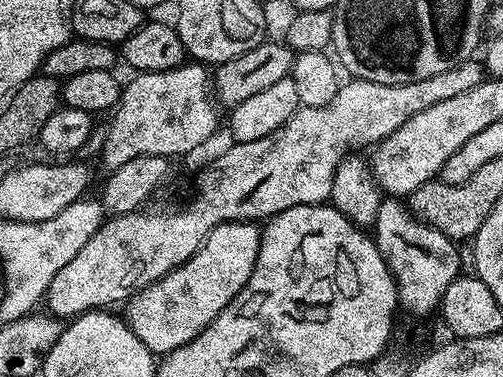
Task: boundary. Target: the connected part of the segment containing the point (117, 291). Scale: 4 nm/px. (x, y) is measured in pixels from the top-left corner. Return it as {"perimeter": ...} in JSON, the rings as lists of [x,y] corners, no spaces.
{"perimeter":[[[469,60],[450,68],[446,72],[438,72],[438,76],[426,76],[426,80],[414,80],[406,84],[378,84],[374,80],[352,78],[345,81],[334,92],[334,97],[321,106],[301,106],[270,136],[262,136],[262,140],[231,143],[229,150],[224,150],[196,178],[196,195],[185,206],[177,210],[148,210],[141,208],[134,214],[118,214],[109,217],[86,240],[82,252],[66,264],[66,268],[58,268],[58,276],[50,280],[48,291],[43,301],[47,313],[61,320],[71,320],[90,310],[112,308],[115,302],[127,303],[133,294],[142,288],[154,284],[162,276],[166,276],[174,268],[178,268],[208,239],[208,233],[223,222],[254,222],[273,218],[278,212],[295,206],[319,206],[327,203],[332,196],[332,181],[338,164],[353,152],[363,151],[363,146],[375,147],[384,141],[410,116],[418,116],[418,112],[426,112],[430,104],[438,104],[442,100],[451,100],[462,92],[470,92],[470,88],[478,88],[486,77],[486,71],[479,61]]]}

